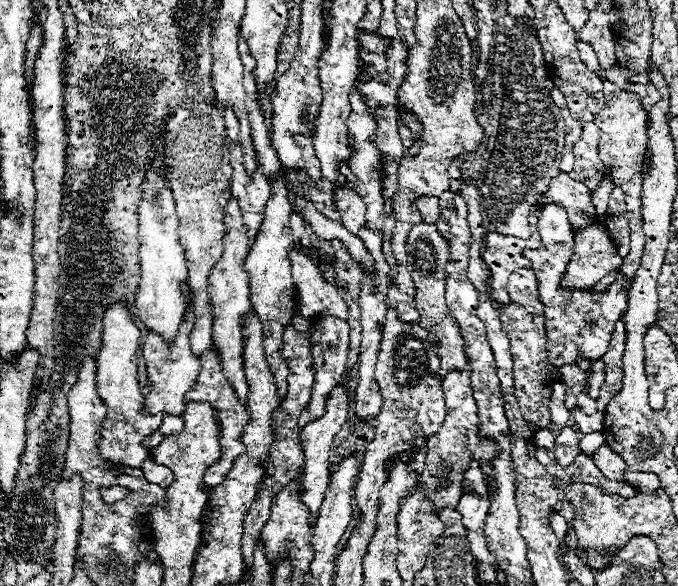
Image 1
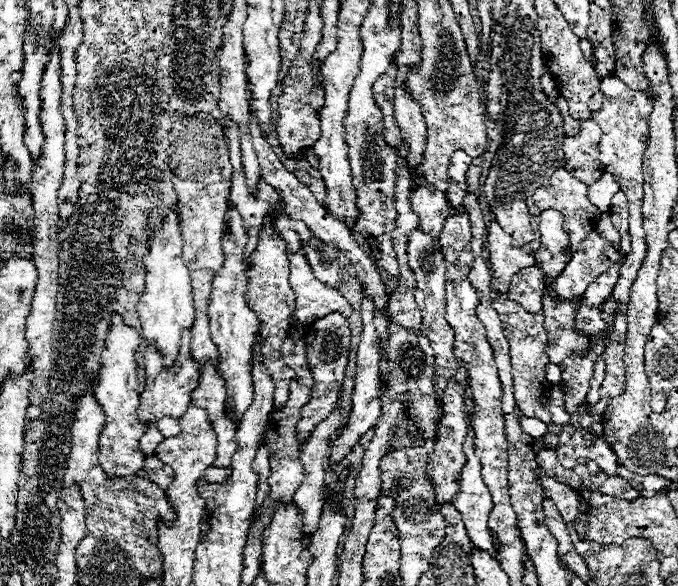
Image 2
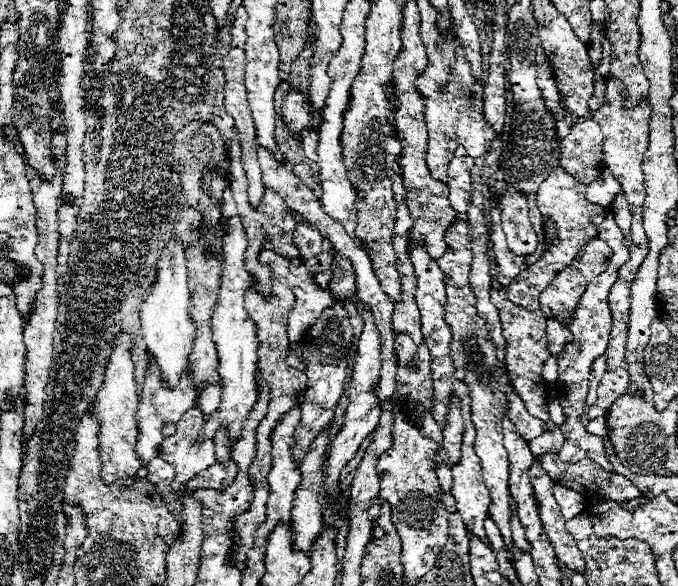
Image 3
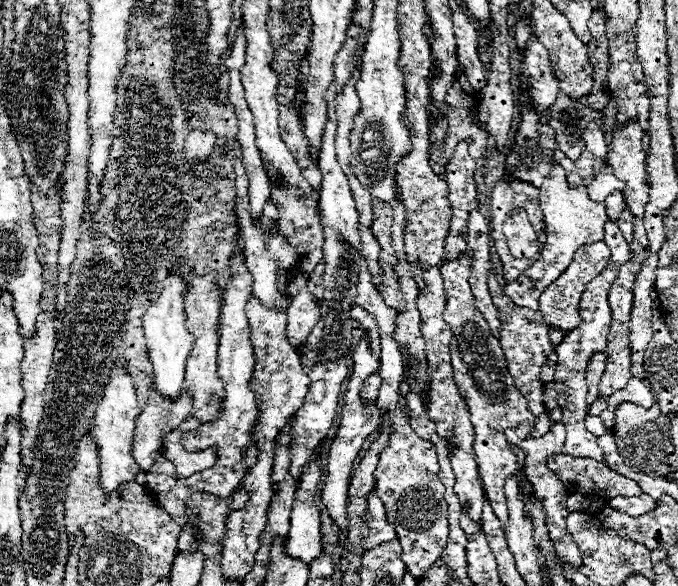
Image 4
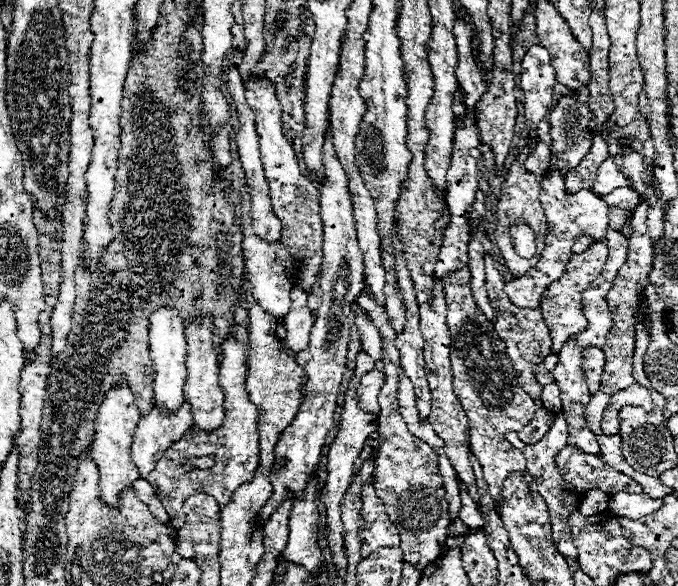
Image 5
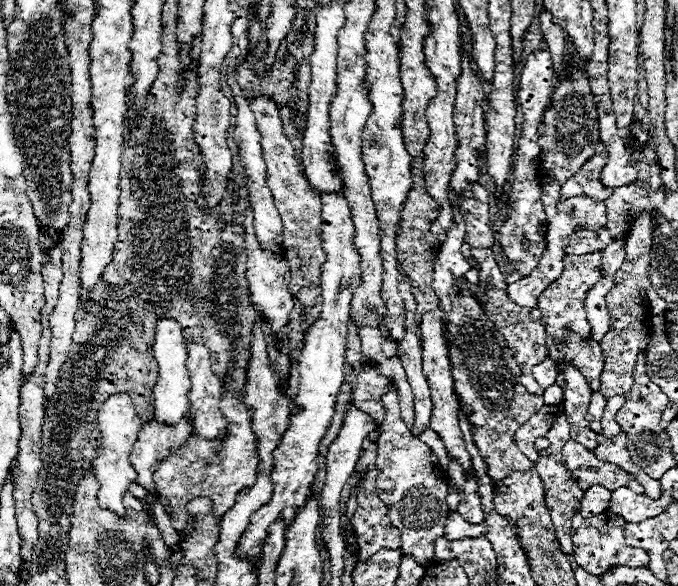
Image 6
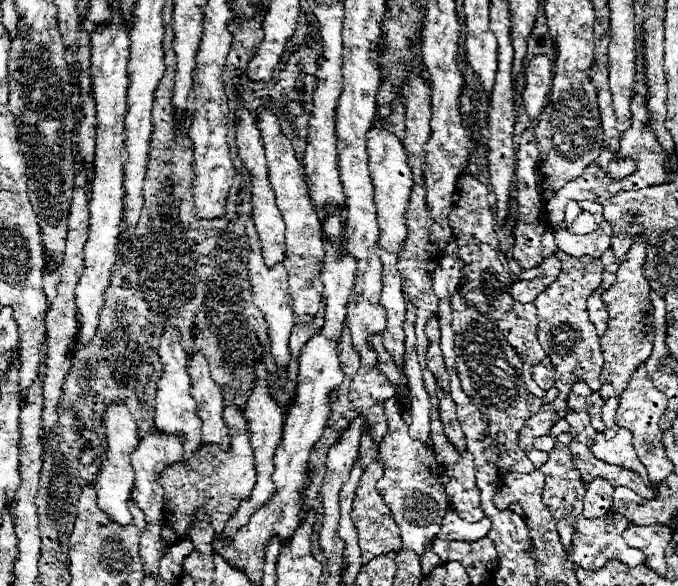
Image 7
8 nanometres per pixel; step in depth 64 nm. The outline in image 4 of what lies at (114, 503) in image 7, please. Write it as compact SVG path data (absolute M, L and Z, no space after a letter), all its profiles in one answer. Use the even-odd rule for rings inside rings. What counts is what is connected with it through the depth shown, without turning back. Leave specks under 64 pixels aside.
M118 360L110 374L110 382L104 386L102 400L94 414L94 428L92 428L92 436L96 438L96 446L98 446L100 484L106 492L116 490L122 482L134 480L136 474L140 472L140 466L132 456L132 442L134 442L134 428L136 428L134 422L138 414L140 414L140 404L136 400L136 388L132 376L128 374L126 364Z

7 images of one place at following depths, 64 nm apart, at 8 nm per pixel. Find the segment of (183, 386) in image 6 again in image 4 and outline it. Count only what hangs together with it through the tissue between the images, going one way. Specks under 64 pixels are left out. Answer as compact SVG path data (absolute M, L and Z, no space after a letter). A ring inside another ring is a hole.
M172 266L172 274L168 274L168 278L164 280L164 288L160 296L144 312L144 336L148 344L148 356L156 374L154 384L164 396L170 396L170 398L176 398L182 390L186 358L194 344L194 336L186 328L184 292L186 292L186 282L180 274L174 274L174 266Z

